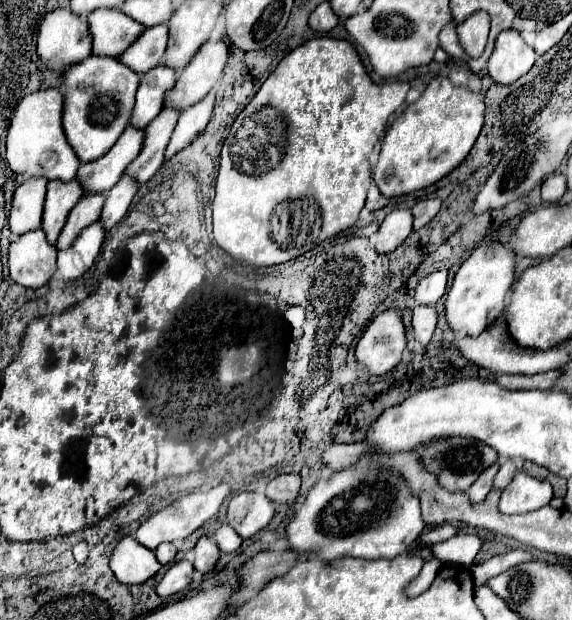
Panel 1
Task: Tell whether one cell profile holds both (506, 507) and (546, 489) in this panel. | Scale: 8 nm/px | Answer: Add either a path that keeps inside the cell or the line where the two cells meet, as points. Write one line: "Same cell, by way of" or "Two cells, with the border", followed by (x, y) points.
Same cell, by way of (529, 489)

